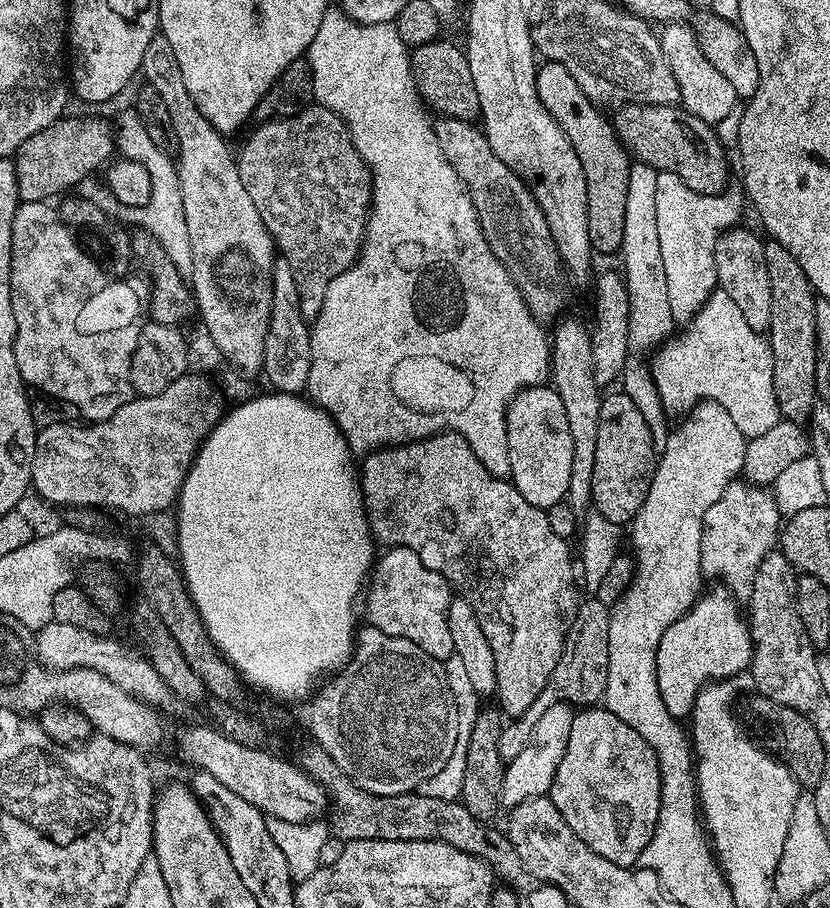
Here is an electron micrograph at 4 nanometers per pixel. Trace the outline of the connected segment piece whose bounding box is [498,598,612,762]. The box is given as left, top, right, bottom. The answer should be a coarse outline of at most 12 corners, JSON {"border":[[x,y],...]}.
{"border":[[588,598],[568,625],[546,690],[505,723],[498,750],[518,758],[555,704],[596,706],[610,666],[609,605]]}

